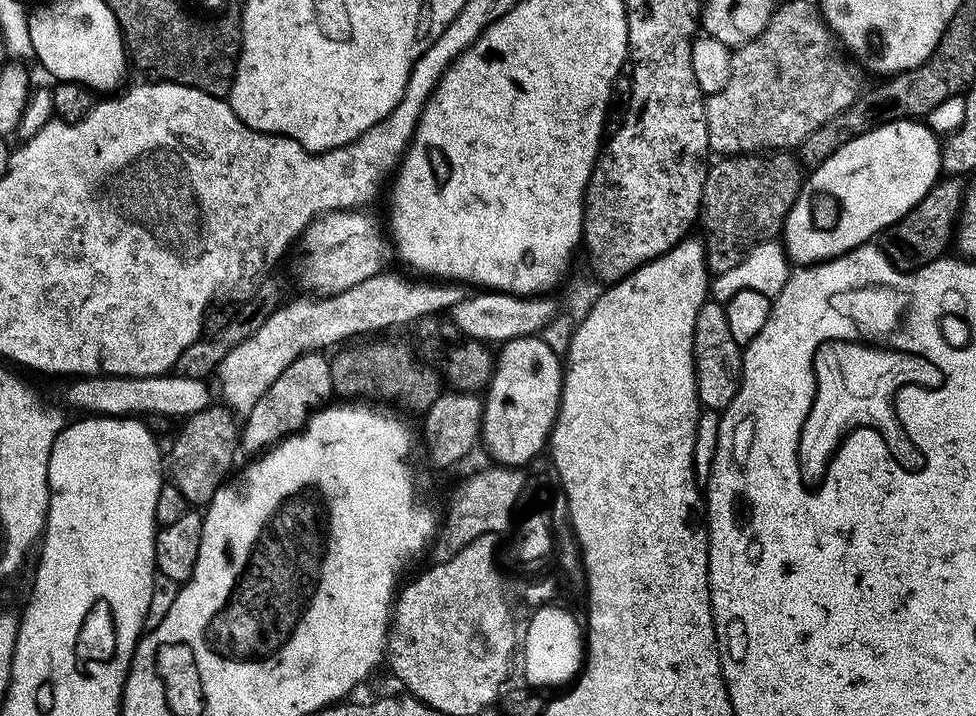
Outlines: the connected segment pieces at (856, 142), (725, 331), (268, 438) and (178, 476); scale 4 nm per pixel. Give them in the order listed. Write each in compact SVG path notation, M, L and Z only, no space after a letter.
M916 118L895 120L889 124L880 124L866 134L846 142L842 150L830 154L826 162L807 173L800 187L794 206L788 211L782 229L782 243L789 261L796 266L815 266L821 260L833 260L846 254L859 244L869 243L888 228L898 218L902 218L931 188L941 179L940 166L941 141L930 129Z
M709 298L698 310L698 318L694 322L694 366L696 367L696 393L701 405L723 413L740 388L740 372L744 369L744 358L742 345L734 342L734 334L730 334L730 322L726 322L726 310L721 301Z
M319 351L306 352L292 364L285 364L282 374L278 374L278 378L266 390L266 394L262 394L258 402L254 402L254 410L250 410L250 414L243 421L243 451L245 448L246 451L252 452L251 454L259 453L271 448L285 436L299 432L307 424L313 411L329 399L327 396L331 392L334 392L334 377L327 355Z
M209 406L187 417L181 423L184 425L172 449L166 452L166 468L172 471L170 483L181 491L182 498L192 506L209 504L220 489L221 481L233 471L232 459L236 456L236 448L238 452L238 420L227 407L219 407Z

